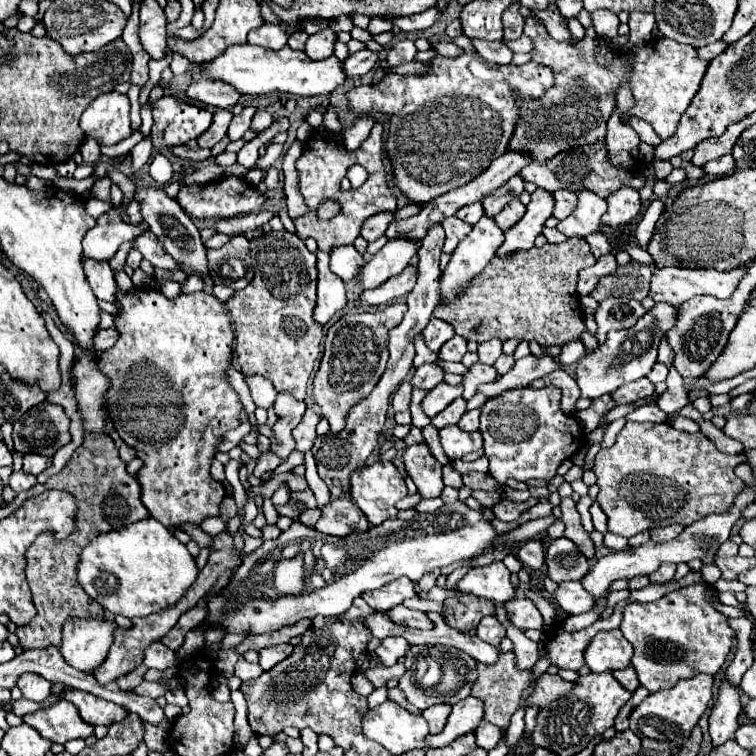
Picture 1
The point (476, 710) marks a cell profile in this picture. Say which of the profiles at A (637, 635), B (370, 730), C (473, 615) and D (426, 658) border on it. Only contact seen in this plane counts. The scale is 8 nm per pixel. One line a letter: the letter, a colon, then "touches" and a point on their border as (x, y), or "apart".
A: apart
B: touches (426, 741)
C: apart
D: touches (462, 699)

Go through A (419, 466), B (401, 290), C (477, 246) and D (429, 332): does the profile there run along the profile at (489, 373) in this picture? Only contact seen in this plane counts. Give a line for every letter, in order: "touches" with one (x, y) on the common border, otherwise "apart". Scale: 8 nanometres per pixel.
A: apart
B: apart
C: apart
D: apart

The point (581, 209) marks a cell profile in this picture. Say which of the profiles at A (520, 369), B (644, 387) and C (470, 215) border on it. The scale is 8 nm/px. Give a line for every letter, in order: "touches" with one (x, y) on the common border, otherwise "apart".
A: apart
B: apart
C: apart

